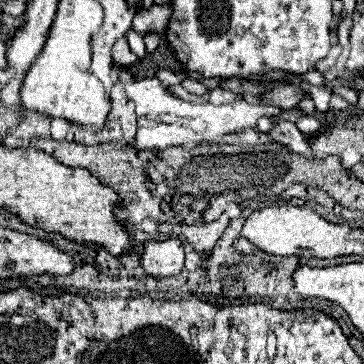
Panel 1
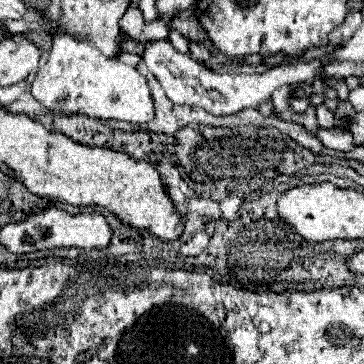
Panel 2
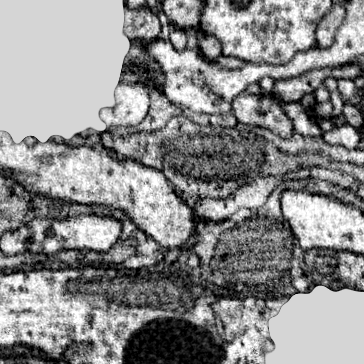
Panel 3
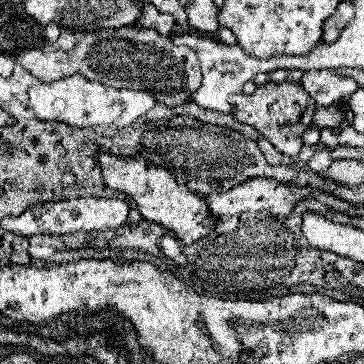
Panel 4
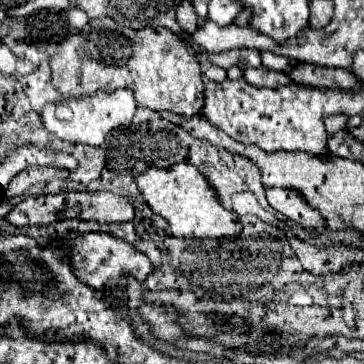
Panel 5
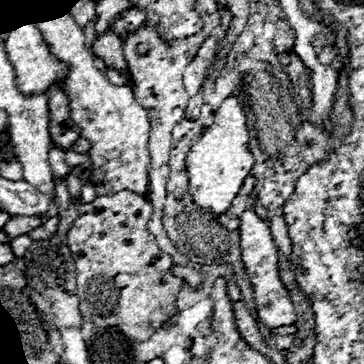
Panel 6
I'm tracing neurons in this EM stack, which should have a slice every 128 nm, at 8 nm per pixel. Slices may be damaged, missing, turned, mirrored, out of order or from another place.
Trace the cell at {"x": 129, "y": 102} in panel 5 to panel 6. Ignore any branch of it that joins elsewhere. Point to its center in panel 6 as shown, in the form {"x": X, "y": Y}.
{"x": 194, "y": 277}

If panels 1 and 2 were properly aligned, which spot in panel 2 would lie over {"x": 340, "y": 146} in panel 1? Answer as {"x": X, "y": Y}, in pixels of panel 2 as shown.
{"x": 354, "y": 124}

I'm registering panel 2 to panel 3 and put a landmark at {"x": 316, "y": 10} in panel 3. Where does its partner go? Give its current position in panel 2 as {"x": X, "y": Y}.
{"x": 328, "y": 10}

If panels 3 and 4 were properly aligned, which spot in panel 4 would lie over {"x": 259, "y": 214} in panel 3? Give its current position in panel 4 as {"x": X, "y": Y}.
{"x": 263, "y": 213}

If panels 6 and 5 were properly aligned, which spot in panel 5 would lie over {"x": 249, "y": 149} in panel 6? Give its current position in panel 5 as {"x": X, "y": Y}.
{"x": 193, "y": 233}

